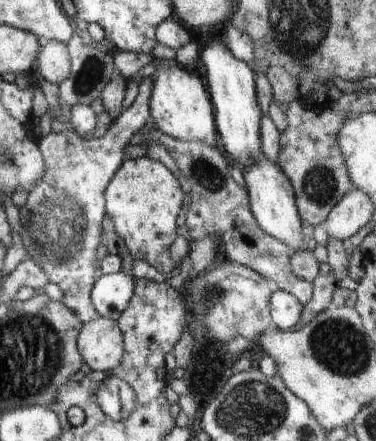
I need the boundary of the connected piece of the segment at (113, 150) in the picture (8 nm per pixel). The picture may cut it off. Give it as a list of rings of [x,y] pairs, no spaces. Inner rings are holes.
[[[154,76],[145,77],[139,81],[139,91],[132,106],[124,110],[120,117],[110,125],[105,136],[98,139],[86,140],[73,132],[69,126],[60,133],[51,131],[42,137],[38,143],[39,151],[43,157],[45,174],[35,182],[35,186],[28,192],[27,201],[21,208],[21,240],[27,252],[25,257],[29,257],[47,274],[48,282],[57,285],[63,294],[63,304],[67,305],[76,315],[93,316],[95,318],[96,308],[91,302],[91,288],[95,284],[95,270],[99,268],[100,262],[95,258],[95,250],[101,244],[99,234],[101,234],[101,220],[105,218],[106,186],[113,180],[114,174],[122,166],[123,155],[126,153],[129,140],[141,129],[149,120],[151,114],[150,100],[152,95]]]

